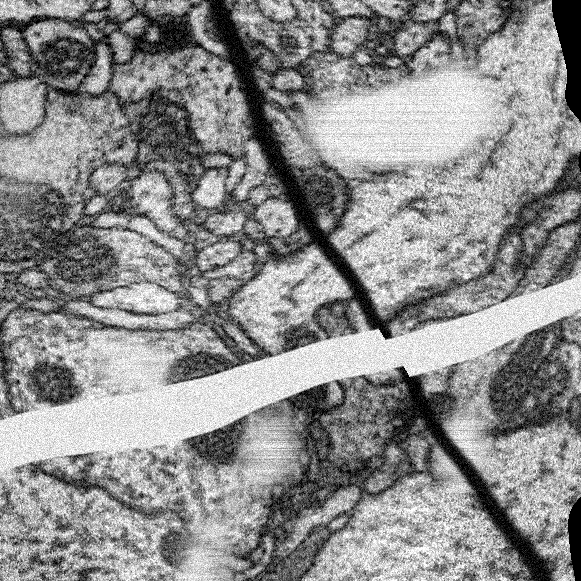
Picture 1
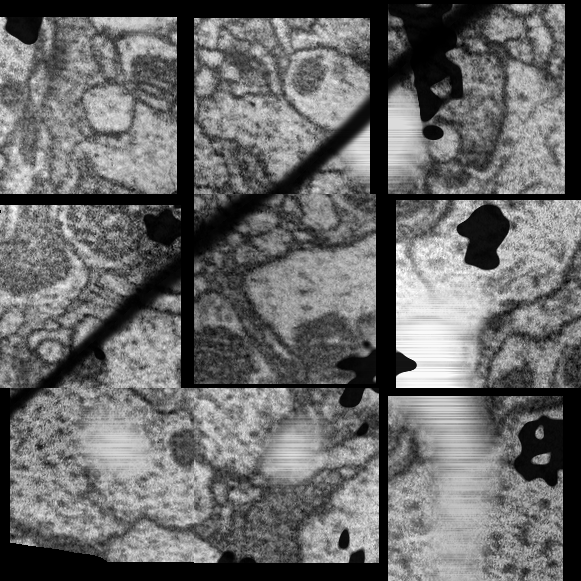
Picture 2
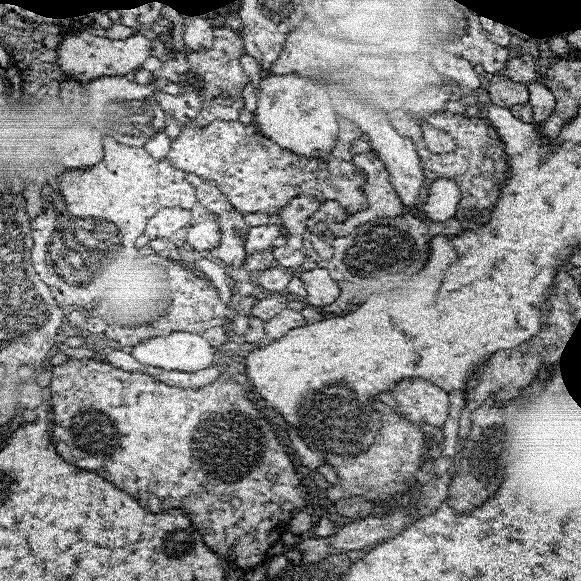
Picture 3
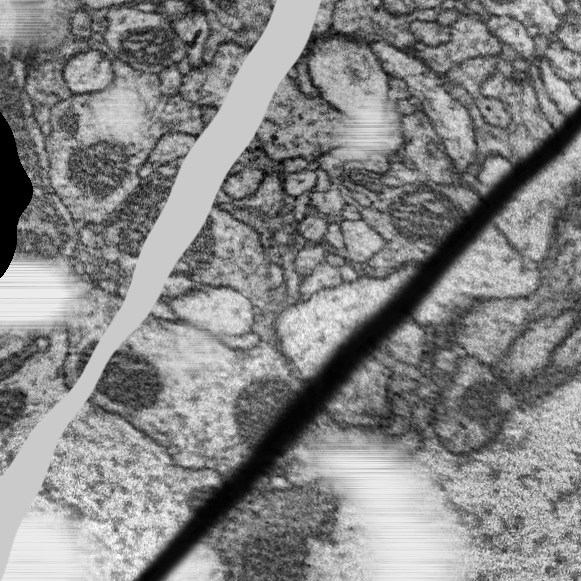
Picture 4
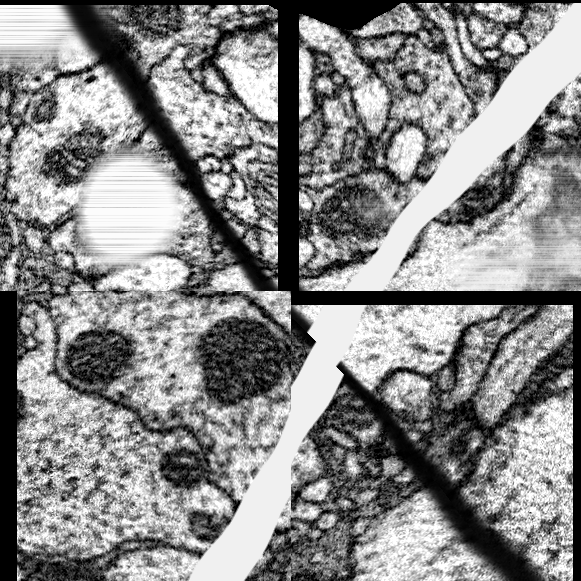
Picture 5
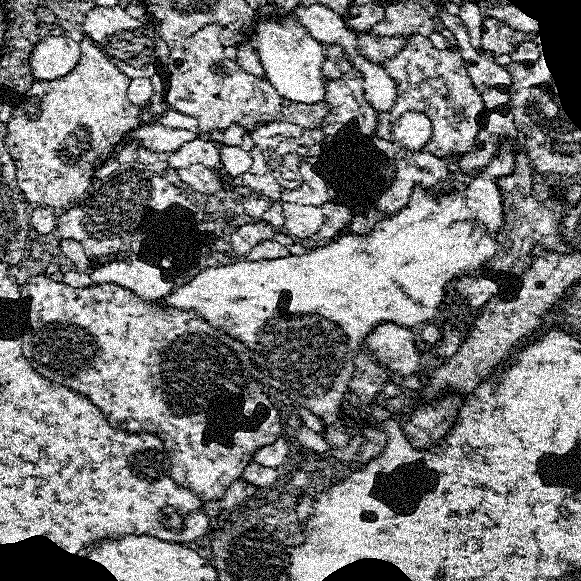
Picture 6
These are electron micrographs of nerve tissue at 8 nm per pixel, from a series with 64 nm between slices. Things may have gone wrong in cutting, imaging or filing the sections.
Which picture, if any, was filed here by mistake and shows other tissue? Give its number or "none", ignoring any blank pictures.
none

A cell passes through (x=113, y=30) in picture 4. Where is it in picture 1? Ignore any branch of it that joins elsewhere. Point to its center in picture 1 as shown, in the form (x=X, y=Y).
(x=65, y=54)

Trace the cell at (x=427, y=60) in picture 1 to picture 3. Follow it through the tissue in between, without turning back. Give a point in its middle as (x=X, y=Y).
(x=524, y=112)

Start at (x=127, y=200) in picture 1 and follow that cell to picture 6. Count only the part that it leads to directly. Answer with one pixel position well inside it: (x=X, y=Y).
(x=199, y=152)

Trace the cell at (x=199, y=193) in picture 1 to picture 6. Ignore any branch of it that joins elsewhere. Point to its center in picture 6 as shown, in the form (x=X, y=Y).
(x=236, y=162)

